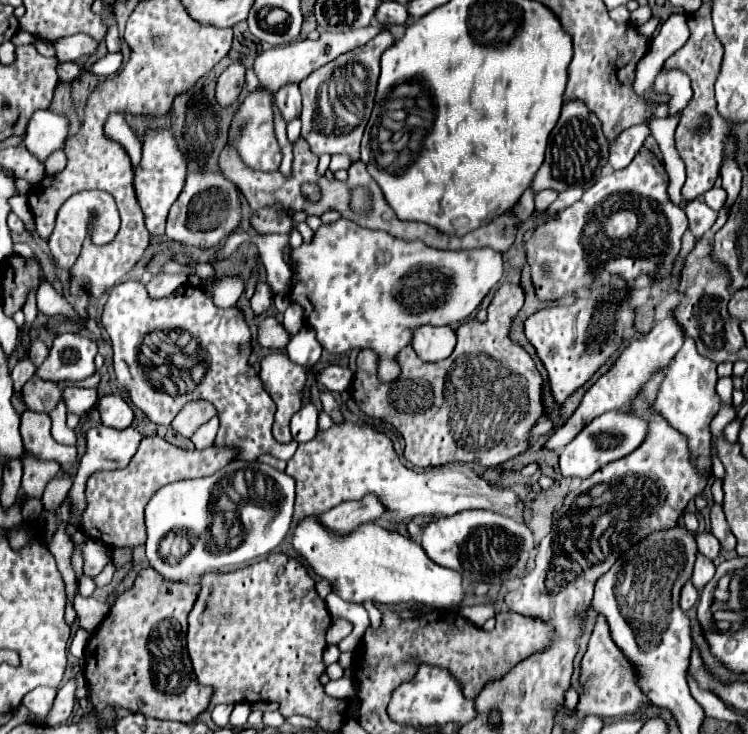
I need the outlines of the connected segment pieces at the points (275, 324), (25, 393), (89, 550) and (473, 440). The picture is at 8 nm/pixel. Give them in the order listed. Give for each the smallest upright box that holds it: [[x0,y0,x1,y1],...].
[[258,316,290,350],[22,376,62,414],[82,540,112,578],[350,284,544,468]]

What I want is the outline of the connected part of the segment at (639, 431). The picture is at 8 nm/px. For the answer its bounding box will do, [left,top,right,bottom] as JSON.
[560,410,648,478]

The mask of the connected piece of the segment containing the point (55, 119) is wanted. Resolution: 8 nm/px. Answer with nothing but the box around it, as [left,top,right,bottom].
[24,110,68,164]

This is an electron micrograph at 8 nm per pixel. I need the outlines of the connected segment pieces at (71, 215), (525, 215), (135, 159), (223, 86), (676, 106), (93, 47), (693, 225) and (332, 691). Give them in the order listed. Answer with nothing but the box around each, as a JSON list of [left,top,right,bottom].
[[48,190,120,272],[512,190,534,222],[104,114,142,166],[216,64,246,106],[654,70,692,116],[54,34,100,62],[684,198,718,238],[324,678,356,698]]

